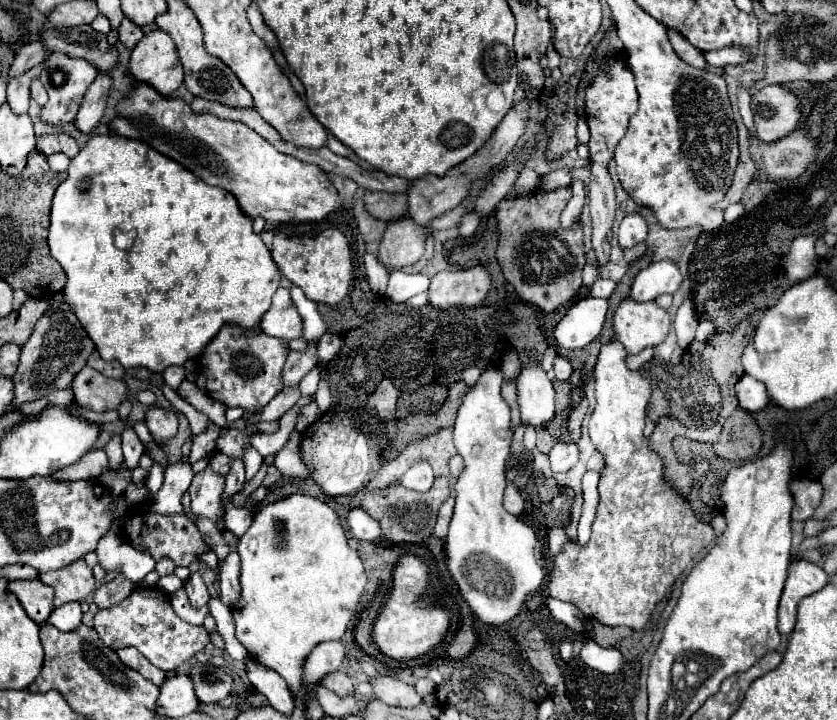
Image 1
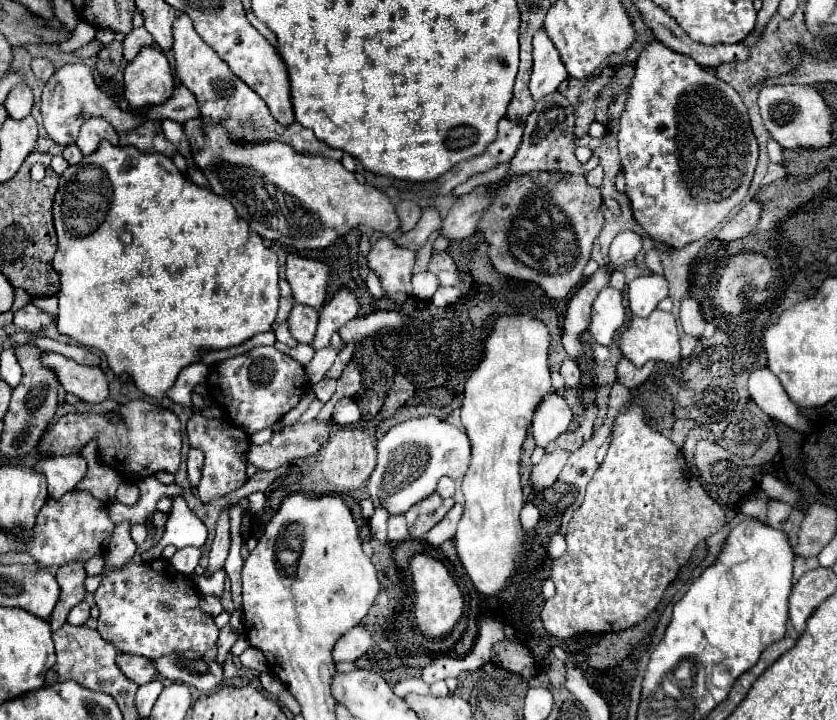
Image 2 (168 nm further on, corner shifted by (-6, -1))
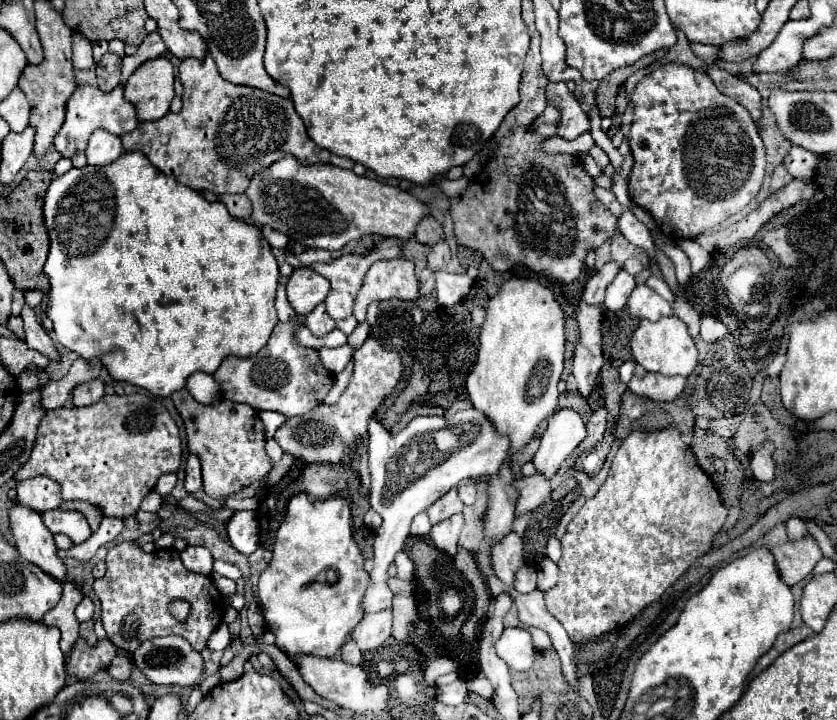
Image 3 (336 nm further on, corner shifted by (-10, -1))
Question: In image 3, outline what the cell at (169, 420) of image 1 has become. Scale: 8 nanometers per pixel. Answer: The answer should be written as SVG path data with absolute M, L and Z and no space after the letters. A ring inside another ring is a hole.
M104 395L98 403L88 407L60 407L48 411L40 421L38 441L30 453L30 459L16 471L16 481L48 475L62 485L62 499L86 499L92 505L100 507L108 517L128 517L134 515L140 507L142 497L146 497L156 485L158 477L164 473L174 473L180 467L182 441L178 427L168 413L168 409L148 397L148 395Z

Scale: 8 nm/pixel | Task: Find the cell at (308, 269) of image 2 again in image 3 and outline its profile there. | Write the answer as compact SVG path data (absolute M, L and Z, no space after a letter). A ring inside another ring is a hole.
M310 267L296 269L286 285L288 301L298 315L308 315L316 305L324 303L330 293L330 283Z

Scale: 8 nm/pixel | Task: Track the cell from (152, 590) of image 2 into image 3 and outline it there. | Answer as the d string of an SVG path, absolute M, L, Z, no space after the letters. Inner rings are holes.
M122 541L114 545L108 555L106 555L106 575L94 581L94 593L102 603L102 625L108 633L108 639L122 651L134 653L140 643L150 641L154 637L164 637L164 635L182 635L196 651L202 651L214 633L214 629L220 625L222 615L224 615L224 605L222 605L222 595L214 587L212 579L206 575L196 575L188 569L184 569L178 551L176 549L156 549L154 553L144 553L134 541ZM174 599L186 599L192 605L192 615L184 625L174 621L166 607Z

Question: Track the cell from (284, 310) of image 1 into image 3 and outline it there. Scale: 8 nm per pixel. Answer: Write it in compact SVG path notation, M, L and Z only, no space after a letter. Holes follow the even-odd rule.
M320 303L312 313L306 315L304 325L306 325L306 327L312 331L312 335L316 335L316 337L324 337L326 333L330 333L330 331L336 327L336 323L328 317L324 303Z

